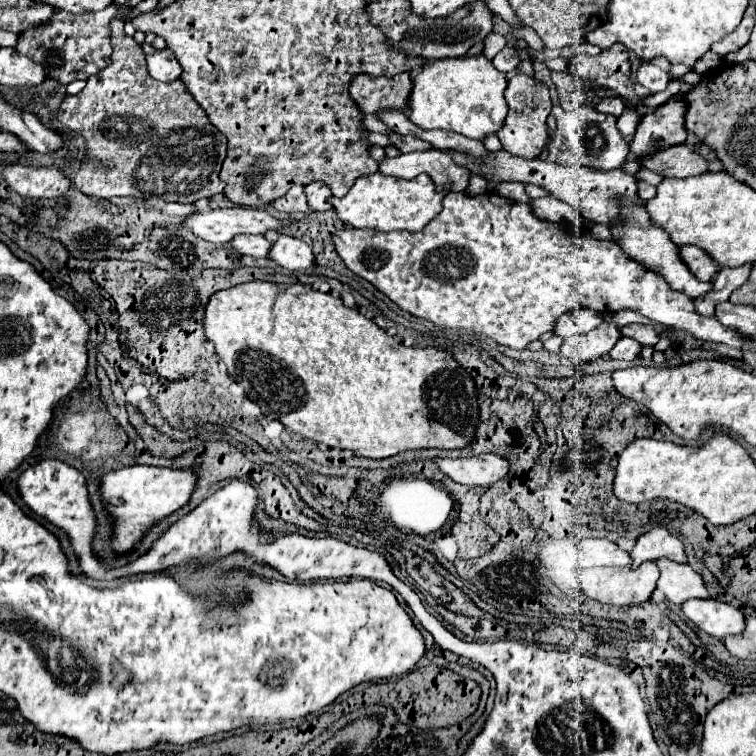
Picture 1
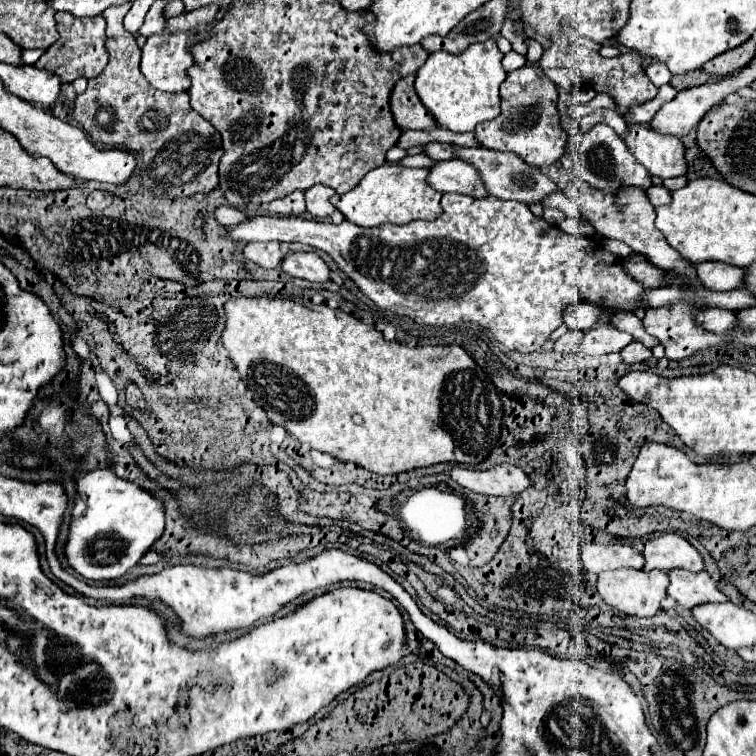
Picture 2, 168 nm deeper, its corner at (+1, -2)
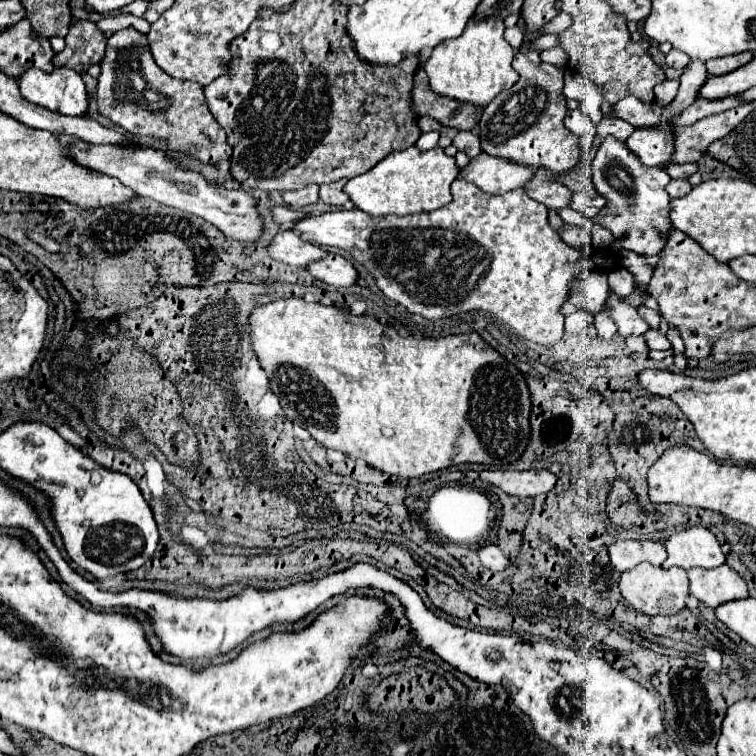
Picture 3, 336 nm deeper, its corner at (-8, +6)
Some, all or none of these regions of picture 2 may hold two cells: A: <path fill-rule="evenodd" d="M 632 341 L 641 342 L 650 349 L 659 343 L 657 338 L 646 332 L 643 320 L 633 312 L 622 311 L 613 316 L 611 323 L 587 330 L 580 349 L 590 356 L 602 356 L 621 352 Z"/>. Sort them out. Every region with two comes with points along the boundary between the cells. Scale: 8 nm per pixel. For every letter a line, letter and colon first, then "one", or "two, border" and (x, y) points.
A: two, border (611, 323), (628, 333), (634, 340)

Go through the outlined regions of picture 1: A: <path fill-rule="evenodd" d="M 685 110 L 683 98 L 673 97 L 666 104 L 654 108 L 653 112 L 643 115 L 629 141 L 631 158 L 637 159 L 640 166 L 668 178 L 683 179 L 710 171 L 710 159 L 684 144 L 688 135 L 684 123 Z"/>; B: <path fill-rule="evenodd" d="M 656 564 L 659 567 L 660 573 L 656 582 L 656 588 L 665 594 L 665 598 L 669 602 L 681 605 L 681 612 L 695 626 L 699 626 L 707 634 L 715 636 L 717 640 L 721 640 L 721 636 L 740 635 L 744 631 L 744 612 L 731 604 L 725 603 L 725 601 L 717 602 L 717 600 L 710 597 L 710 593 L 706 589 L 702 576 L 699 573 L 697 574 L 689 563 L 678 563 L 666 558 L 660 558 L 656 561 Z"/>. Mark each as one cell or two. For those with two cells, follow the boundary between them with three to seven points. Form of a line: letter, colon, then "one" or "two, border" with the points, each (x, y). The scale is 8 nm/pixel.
A: two, border (683, 143), (671, 145), (638, 160)
B: two, border (709, 597), (692, 598), (679, 604)

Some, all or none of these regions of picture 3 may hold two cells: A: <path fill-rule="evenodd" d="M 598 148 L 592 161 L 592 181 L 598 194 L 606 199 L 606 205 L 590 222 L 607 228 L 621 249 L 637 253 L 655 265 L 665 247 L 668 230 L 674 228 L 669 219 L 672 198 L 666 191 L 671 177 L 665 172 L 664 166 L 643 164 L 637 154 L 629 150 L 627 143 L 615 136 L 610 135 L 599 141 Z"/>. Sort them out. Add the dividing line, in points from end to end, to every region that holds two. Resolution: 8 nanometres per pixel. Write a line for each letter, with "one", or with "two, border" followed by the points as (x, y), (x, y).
A: one

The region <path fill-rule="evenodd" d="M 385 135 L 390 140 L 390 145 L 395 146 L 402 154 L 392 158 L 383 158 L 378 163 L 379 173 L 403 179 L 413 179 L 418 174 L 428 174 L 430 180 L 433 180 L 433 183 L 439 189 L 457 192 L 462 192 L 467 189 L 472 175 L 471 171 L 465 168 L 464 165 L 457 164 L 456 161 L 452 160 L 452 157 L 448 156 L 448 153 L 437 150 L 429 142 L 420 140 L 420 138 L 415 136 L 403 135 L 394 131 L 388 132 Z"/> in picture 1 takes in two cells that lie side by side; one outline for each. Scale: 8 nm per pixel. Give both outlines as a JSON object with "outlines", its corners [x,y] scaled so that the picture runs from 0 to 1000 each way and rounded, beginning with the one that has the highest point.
{"outlines":[[[[521,173],[509,179],[516,185],[516,192],[522,193],[530,202],[567,200],[574,196],[567,188],[556,185],[549,180],[533,179]]],[[[577,196],[507,209],[500,216],[500,228],[533,237],[546,237],[553,230],[566,230],[581,250],[604,254],[618,250],[624,231],[614,218],[604,217],[593,202]]]]}

